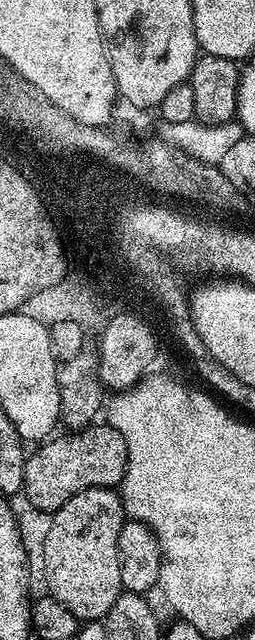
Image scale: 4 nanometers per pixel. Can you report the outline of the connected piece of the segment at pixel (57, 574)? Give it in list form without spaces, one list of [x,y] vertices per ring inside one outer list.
[[[94,486],[88,490],[77,492],[77,496],[73,496],[69,500],[65,500],[65,504],[61,504],[59,510],[51,514],[51,523],[49,524],[49,536],[45,539],[45,556],[43,557],[42,573],[47,574],[47,586],[50,597],[61,600],[61,604],[65,604],[65,608],[69,608],[69,612],[73,612],[73,616],[80,620],[102,620],[107,617],[109,608],[113,608],[113,604],[117,600],[117,596],[124,593],[121,584],[121,560],[119,559],[119,549],[117,548],[117,538],[121,536],[121,528],[125,521],[123,512],[123,499],[118,489],[109,486]]]

